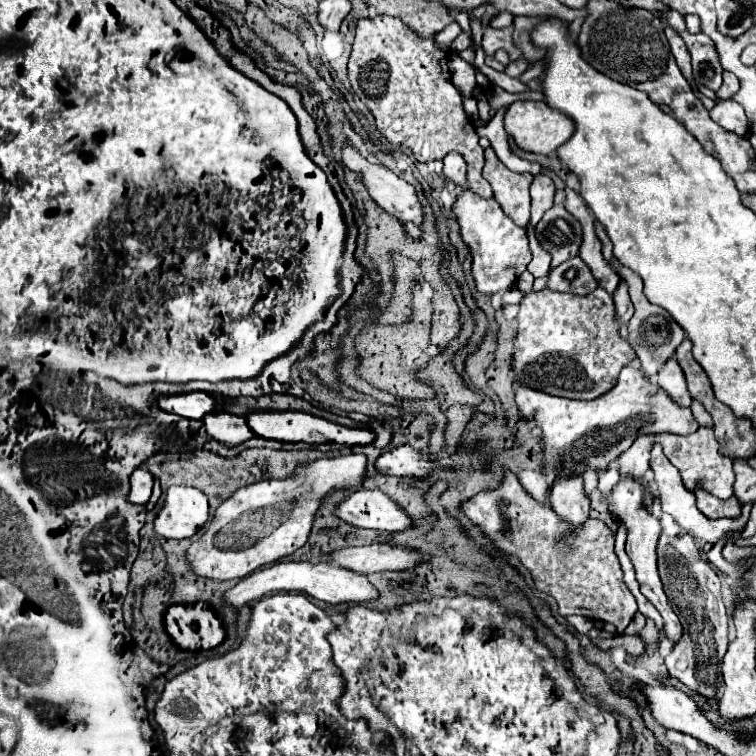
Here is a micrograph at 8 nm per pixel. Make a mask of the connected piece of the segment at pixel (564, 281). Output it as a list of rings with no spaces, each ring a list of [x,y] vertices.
[[[580,257],[568,259],[558,265],[548,279],[548,287],[552,291],[566,291],[572,295],[588,295],[598,287],[596,279],[592,277],[590,269],[584,265]]]

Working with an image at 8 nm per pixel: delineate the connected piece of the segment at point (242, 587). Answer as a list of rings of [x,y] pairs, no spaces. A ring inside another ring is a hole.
[[[280,561],[280,563],[274,563],[266,569],[258,569],[250,575],[246,575],[244,579],[240,579],[238,585],[234,585],[230,591],[226,591],[222,595],[224,603],[228,607],[232,607],[234,611],[238,611],[240,607],[244,607],[246,603],[254,601],[254,599],[260,599],[268,593],[274,593],[274,591],[300,591],[300,593],[306,593],[314,599],[320,599],[320,601],[326,601],[326,603],[376,603],[380,599],[380,593],[378,589],[368,581],[368,577],[362,577],[362,575],[354,575],[352,571],[348,569],[342,569],[342,567],[336,567],[336,565],[326,565],[326,563],[306,563],[306,561]]]

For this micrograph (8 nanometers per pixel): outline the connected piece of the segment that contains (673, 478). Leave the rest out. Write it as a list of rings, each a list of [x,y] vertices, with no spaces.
[[[654,443],[654,447],[650,449],[650,455],[652,455],[652,459],[650,459],[650,469],[654,471],[654,481],[656,481],[656,485],[658,485],[662,511],[670,513],[670,515],[674,517],[674,521],[676,521],[676,523],[678,523],[684,531],[692,533],[692,537],[702,539],[702,541],[712,543],[712,545],[714,545],[714,543],[718,543],[718,541],[722,539],[722,535],[726,535],[728,531],[742,529],[742,527],[746,525],[753,503],[745,504],[742,507],[740,517],[736,517],[736,519],[716,519],[716,521],[710,521],[706,515],[702,515],[702,513],[698,511],[698,507],[696,507],[696,499],[694,499],[694,493],[692,493],[690,489],[686,489],[686,487],[684,487],[684,483],[682,483],[682,479],[680,479],[678,469],[676,469],[676,467],[674,467],[668,459],[666,459],[666,455],[664,455],[664,451],[662,451],[662,445],[660,445],[660,443]]]

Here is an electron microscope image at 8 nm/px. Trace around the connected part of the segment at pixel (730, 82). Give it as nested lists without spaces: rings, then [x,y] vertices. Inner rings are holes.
[[[724,73],[724,83],[722,83],[722,87],[718,89],[718,97],[720,99],[730,99],[736,91],[738,91],[738,87],[740,87],[740,83],[738,83],[738,79],[732,75],[732,73]]]

